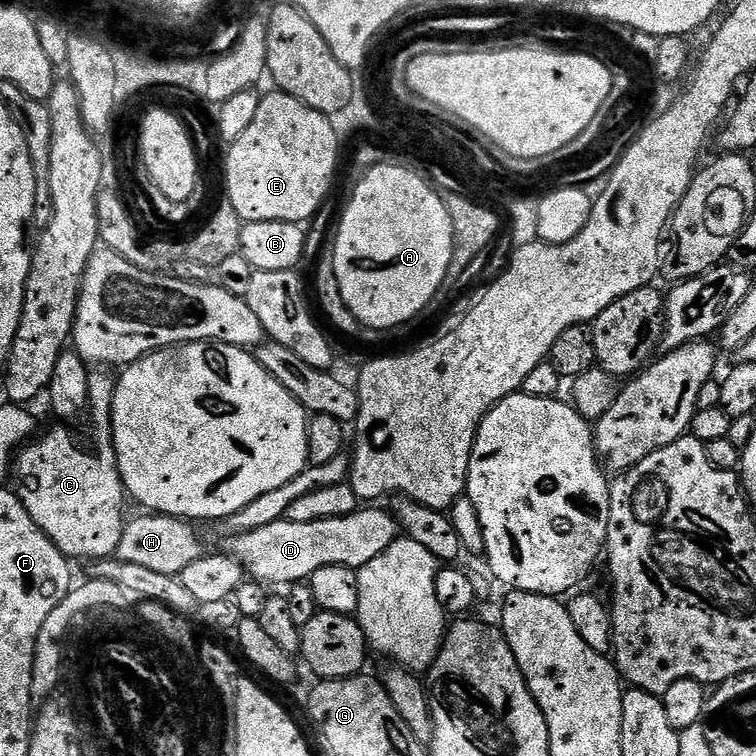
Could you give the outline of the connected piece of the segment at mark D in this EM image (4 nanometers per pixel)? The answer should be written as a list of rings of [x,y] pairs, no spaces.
[[[364,506],[342,518],[326,518],[318,522],[290,522],[285,518],[270,522],[270,526],[237,532],[227,537],[226,552],[244,567],[253,581],[265,586],[293,586],[311,581],[322,566],[346,566],[359,570],[366,566],[366,562],[374,562],[374,558],[394,543],[401,532],[391,511],[383,512],[380,506]]]

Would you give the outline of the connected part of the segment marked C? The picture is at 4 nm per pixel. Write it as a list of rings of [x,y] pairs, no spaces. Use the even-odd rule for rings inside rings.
[[[96,370],[89,378],[87,411],[90,416],[92,414],[92,452],[76,445],[71,427],[58,426],[62,428],[41,431],[35,438],[29,439],[14,457],[16,495],[26,506],[32,521],[72,562],[115,557],[126,523],[126,493],[112,445],[112,407],[117,377],[108,372],[111,371]]]

